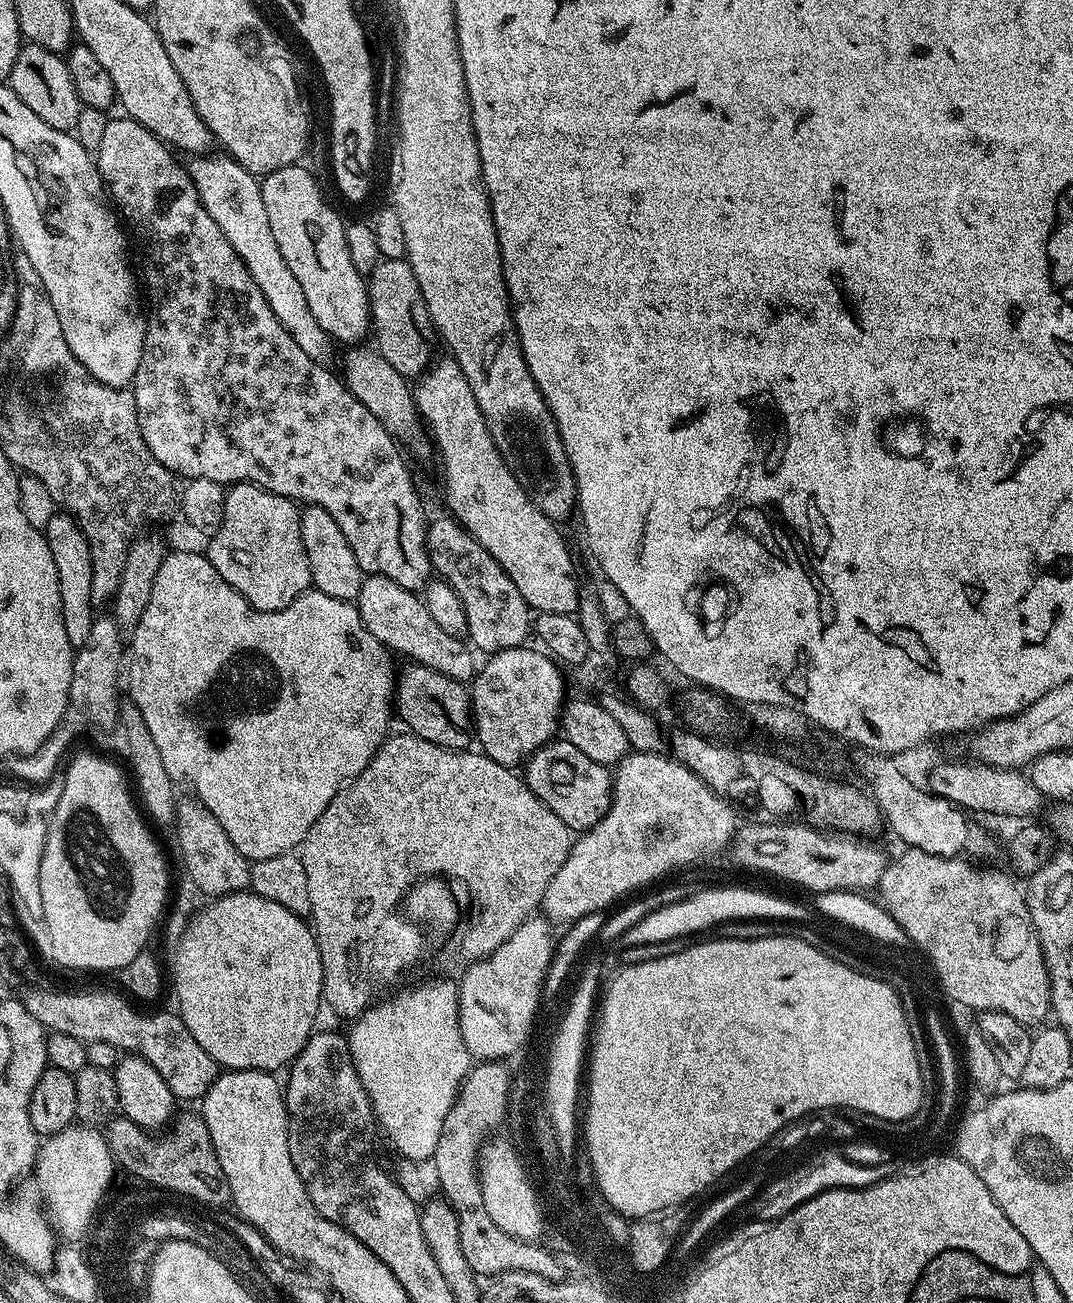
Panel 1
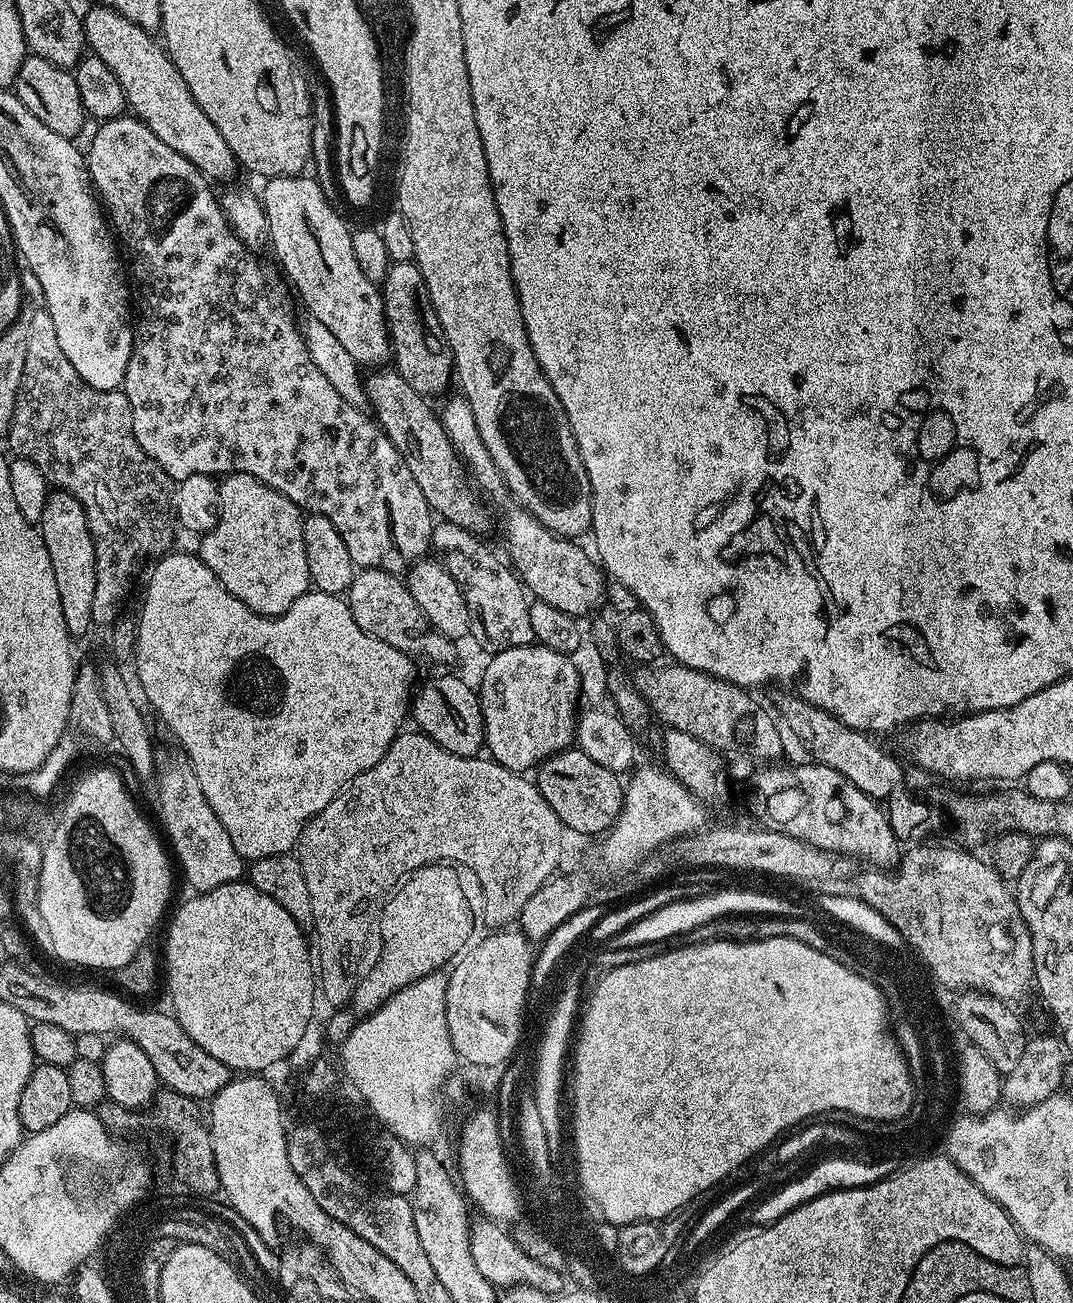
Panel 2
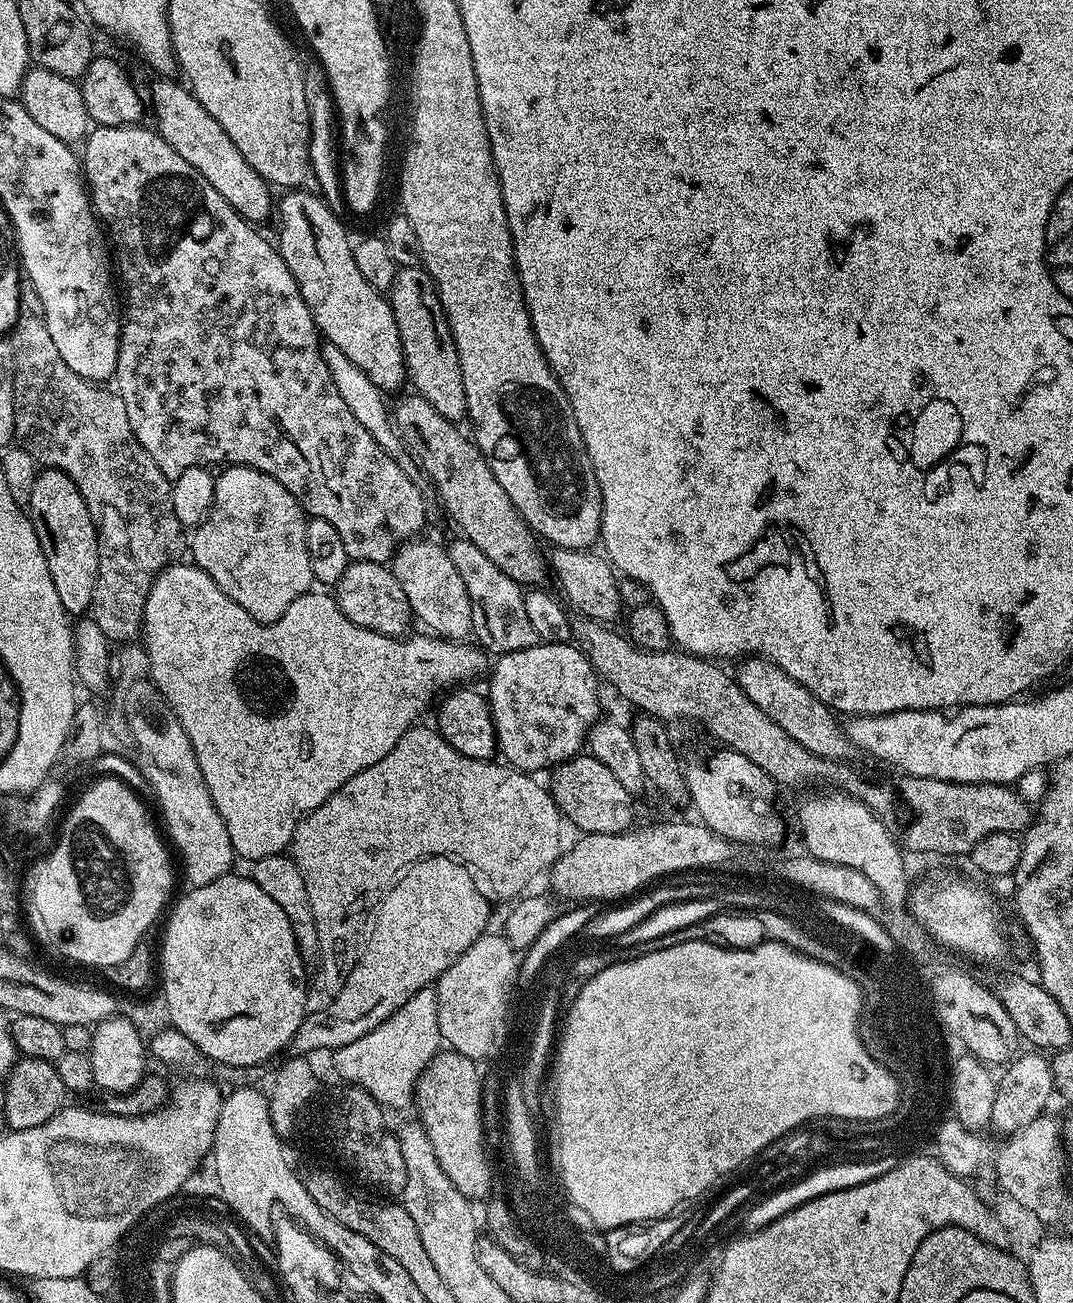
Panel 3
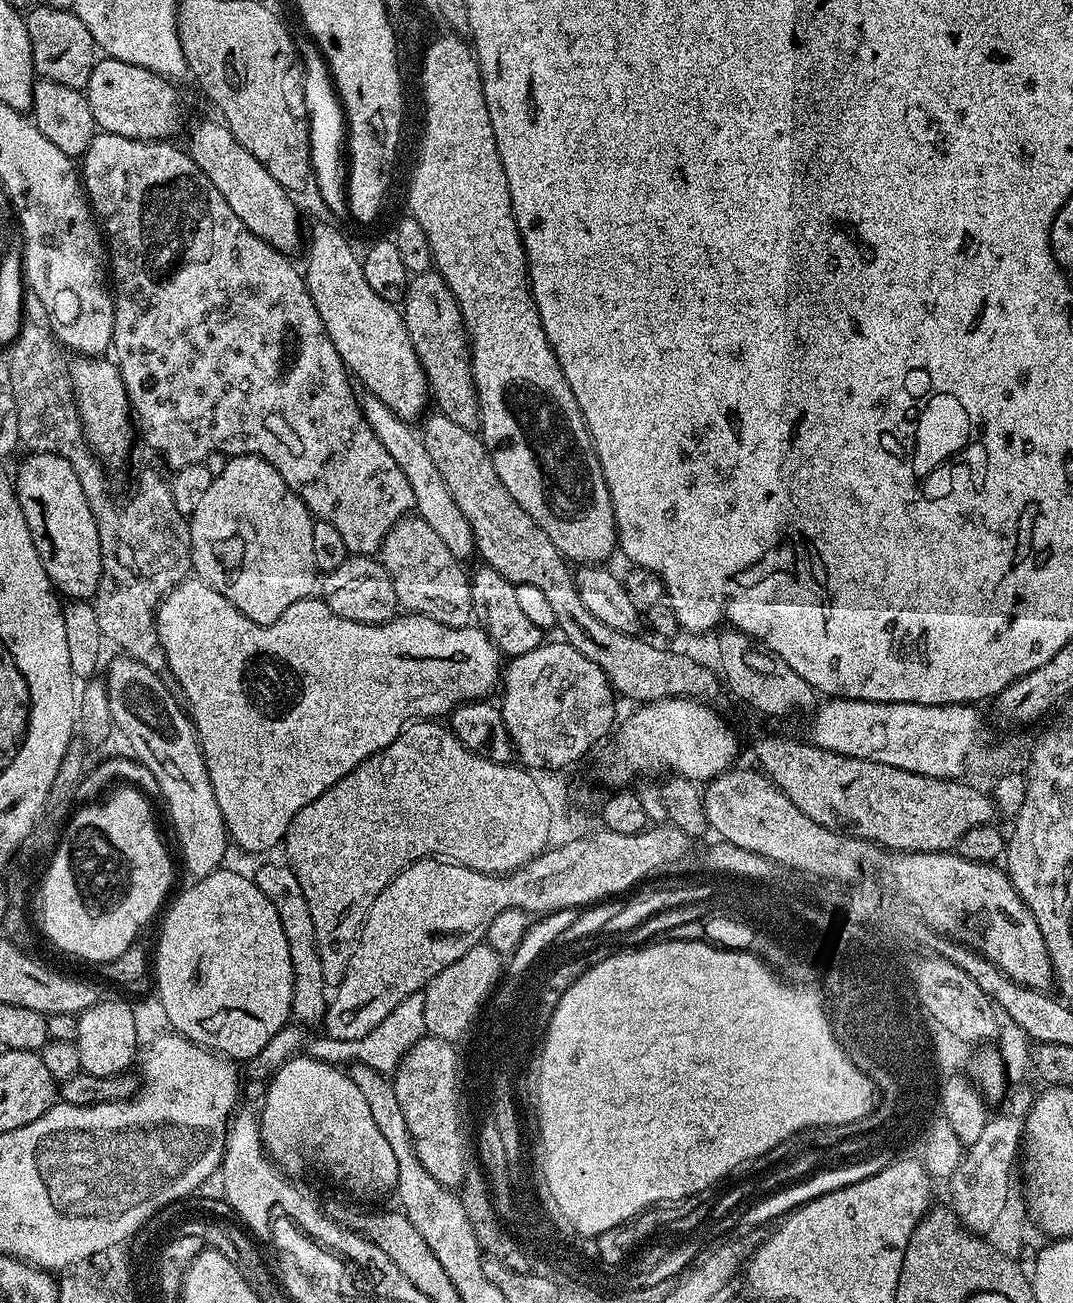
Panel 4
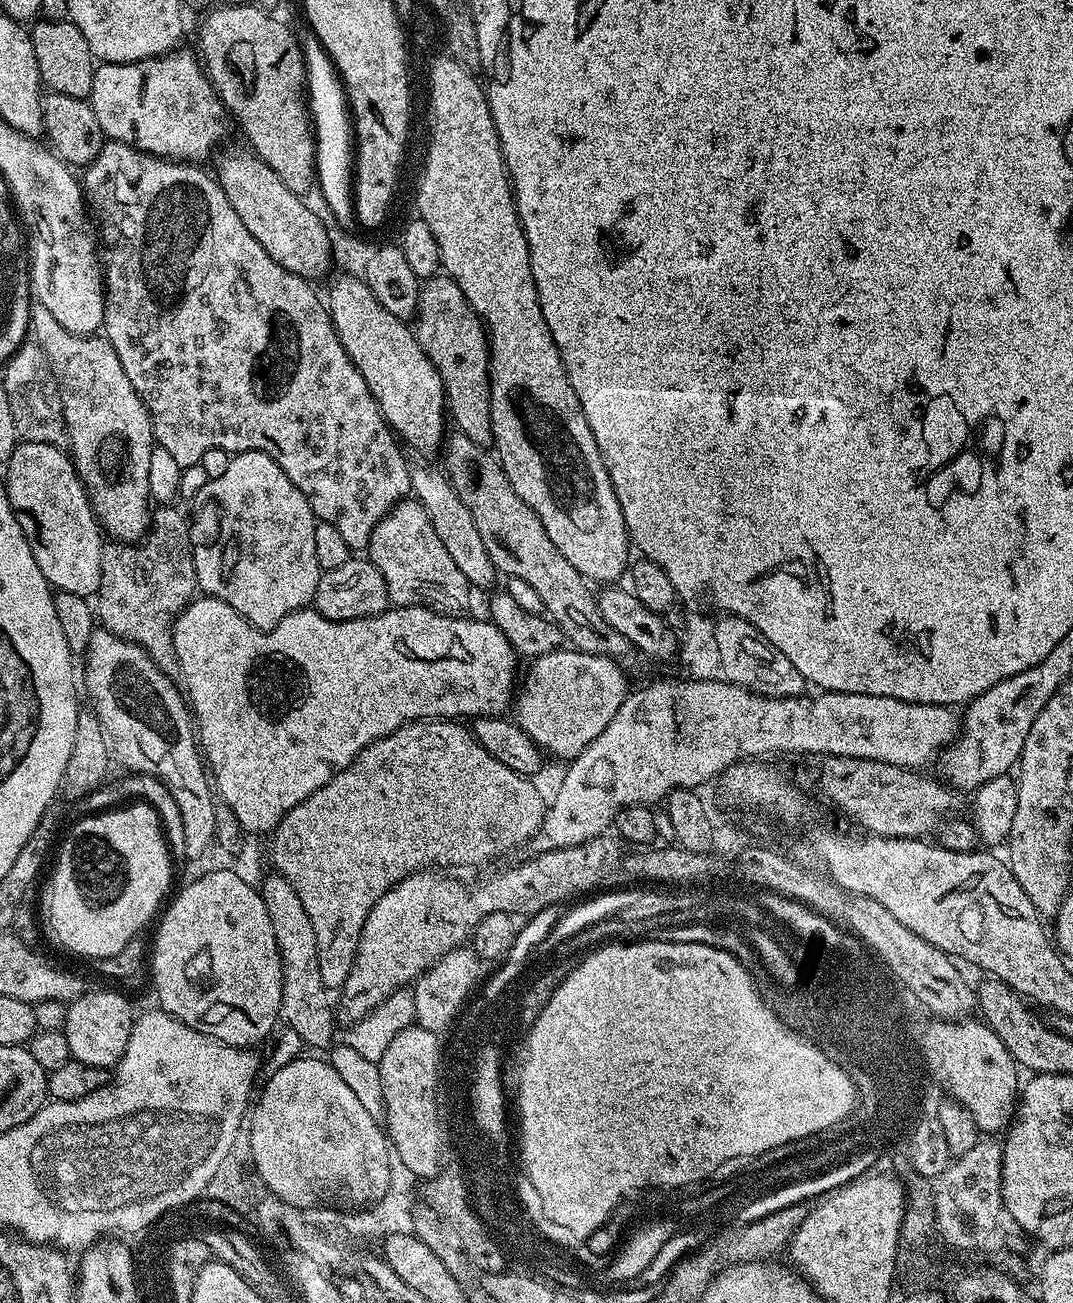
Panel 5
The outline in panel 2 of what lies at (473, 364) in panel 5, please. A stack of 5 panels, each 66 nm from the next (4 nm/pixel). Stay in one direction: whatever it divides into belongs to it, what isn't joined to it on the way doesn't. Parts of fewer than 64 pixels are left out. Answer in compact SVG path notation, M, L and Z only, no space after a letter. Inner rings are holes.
M414 262L393 263L382 281L382 295L388 337L392 339L390 356L395 372L406 378L406 382L410 382L410 386L414 386L414 390L425 398L433 398L439 392L447 393L448 383L454 380L452 351L438 322L438 314L434 314L434 306L418 266Z

